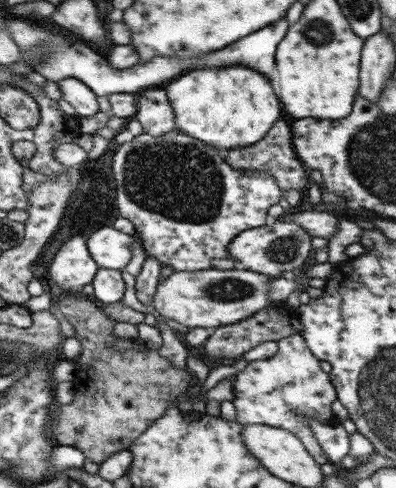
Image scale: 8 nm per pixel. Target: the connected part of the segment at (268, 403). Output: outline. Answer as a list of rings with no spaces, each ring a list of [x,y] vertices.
[[[300,333],[278,339],[276,344],[278,348],[273,356],[249,361],[234,375],[230,387],[233,418],[243,426],[257,424],[289,431],[301,441],[315,464],[327,464],[327,456],[313,438],[311,430],[299,418],[309,416],[309,419],[315,419],[319,423],[327,423],[332,416],[331,403],[336,399],[335,388],[330,382],[329,374],[319,368],[320,359],[309,351]]]

